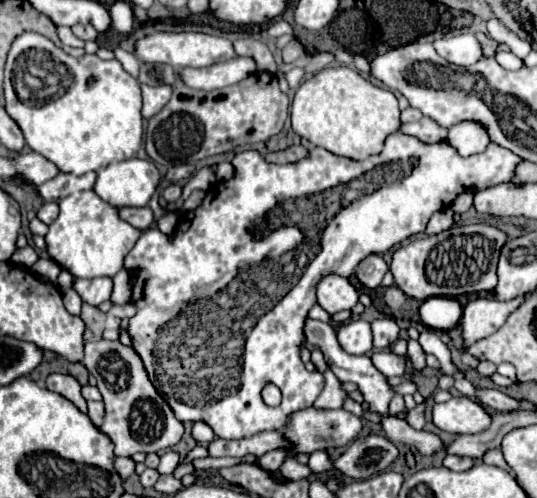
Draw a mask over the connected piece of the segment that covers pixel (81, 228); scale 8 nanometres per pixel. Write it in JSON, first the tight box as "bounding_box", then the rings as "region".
{"bounding_box":[46,190,140,278],"region":[[[94,190],[74,192],[60,200],[60,214],[48,226],[46,250],[54,262],[72,272],[76,278],[112,278],[122,270],[126,254],[132,250],[140,230],[118,218],[118,210],[96,196]]]}

